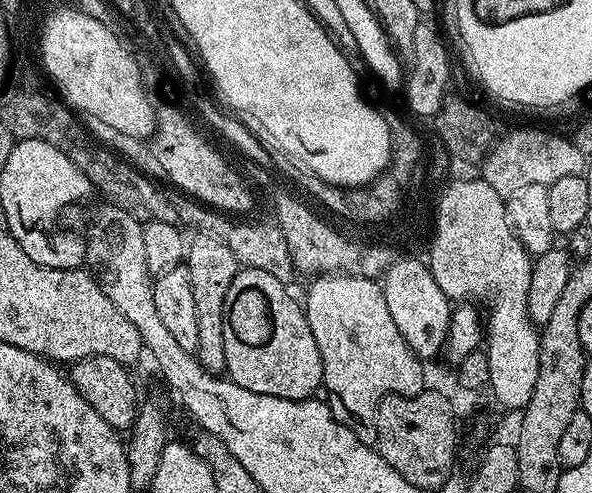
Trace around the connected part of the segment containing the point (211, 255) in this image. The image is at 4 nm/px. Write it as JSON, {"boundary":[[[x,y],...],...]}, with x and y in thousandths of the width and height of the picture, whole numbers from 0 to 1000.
{"boundary":[[[331,475],[314,495],[314,542],[321,556],[321,580],[328,588],[328,637],[334,645],[334,702],[329,724],[351,755],[380,753],[378,623],[382,588],[395,572],[402,538],[395,513],[367,477]]]}

